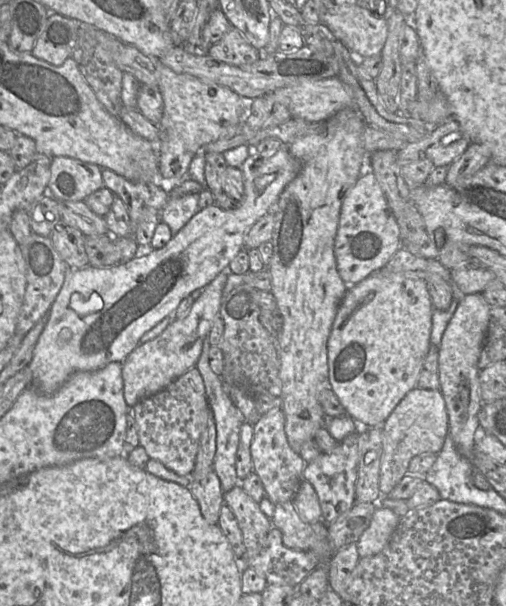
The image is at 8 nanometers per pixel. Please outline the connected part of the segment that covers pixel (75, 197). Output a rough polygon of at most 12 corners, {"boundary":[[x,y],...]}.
{"boundary":[[52,158],[47,193],[84,201],[104,186],[102,168]]}

